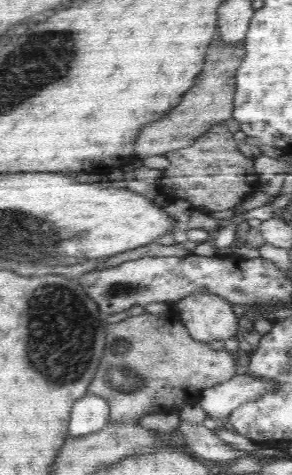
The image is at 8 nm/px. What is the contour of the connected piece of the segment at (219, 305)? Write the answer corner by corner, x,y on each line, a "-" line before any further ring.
207,291
192,293
176,302
174,309
192,339
210,343
240,334
239,316
232,310
232,304
219,295

